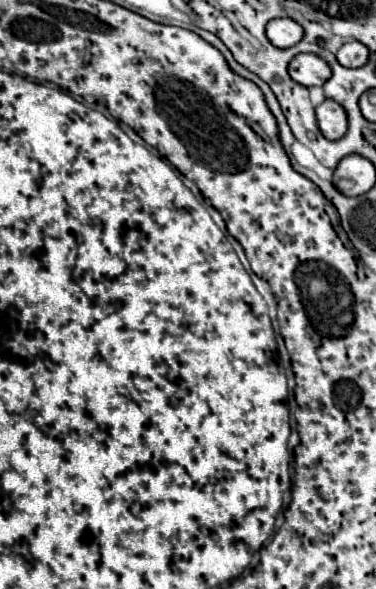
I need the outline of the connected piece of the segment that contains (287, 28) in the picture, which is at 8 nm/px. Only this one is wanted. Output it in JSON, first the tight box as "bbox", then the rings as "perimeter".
{"bbox":[266,18,302,48],"perimeter":[[[276,18],[266,24],[266,38],[276,48],[290,48],[298,40],[302,40],[302,36],[302,26],[296,24],[292,18]]]}

